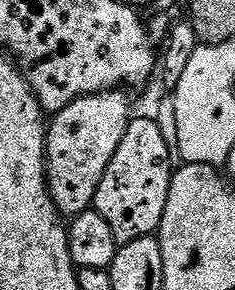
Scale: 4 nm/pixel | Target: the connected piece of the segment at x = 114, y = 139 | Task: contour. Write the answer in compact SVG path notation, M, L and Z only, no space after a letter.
M112 90L81 95L49 120L46 184L50 187L52 201L64 217L73 217L93 208L104 169L108 169L108 161L116 157L116 149L120 149L120 141L124 141L124 133L132 118L130 99L122 94L126 93Z

